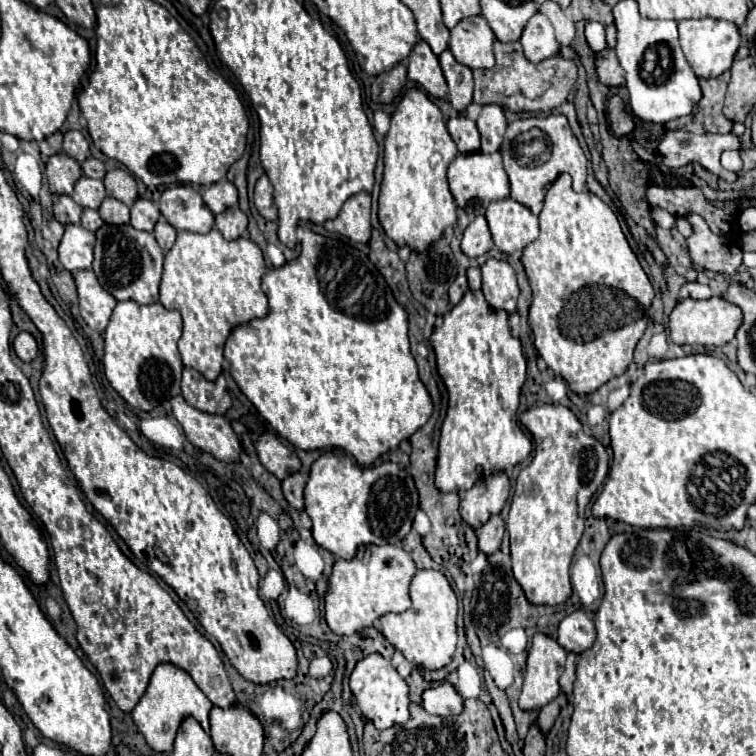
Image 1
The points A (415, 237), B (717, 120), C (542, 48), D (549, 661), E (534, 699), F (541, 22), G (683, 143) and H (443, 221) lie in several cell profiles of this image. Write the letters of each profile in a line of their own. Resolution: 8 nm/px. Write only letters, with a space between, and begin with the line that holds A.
A H
B
C F
D E
G

